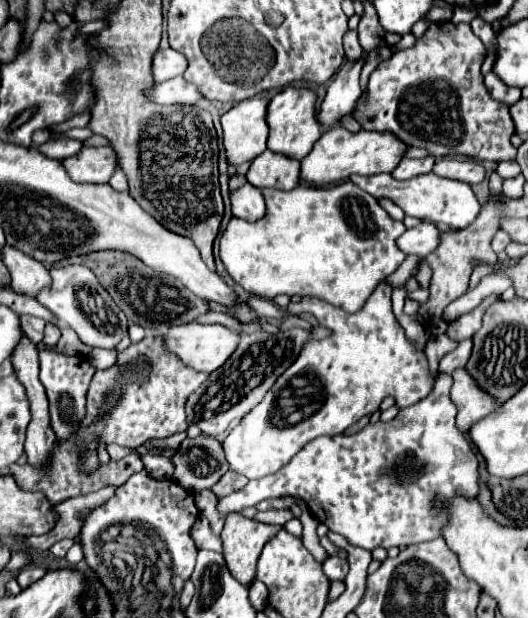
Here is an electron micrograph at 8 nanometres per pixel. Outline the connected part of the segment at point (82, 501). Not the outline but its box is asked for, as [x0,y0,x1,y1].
[22,486,116,550]

